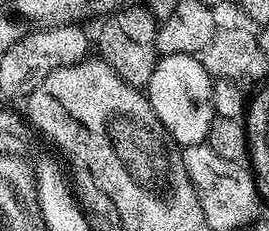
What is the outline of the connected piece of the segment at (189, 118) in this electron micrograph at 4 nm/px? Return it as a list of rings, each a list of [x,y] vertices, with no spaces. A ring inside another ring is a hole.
[[[164,56],[152,70],[152,78],[147,82],[144,91],[150,98],[152,110],[156,110],[156,118],[160,118],[164,130],[168,130],[170,137],[180,146],[201,144],[205,141],[215,118],[212,106],[213,85],[214,80],[198,56]]]

